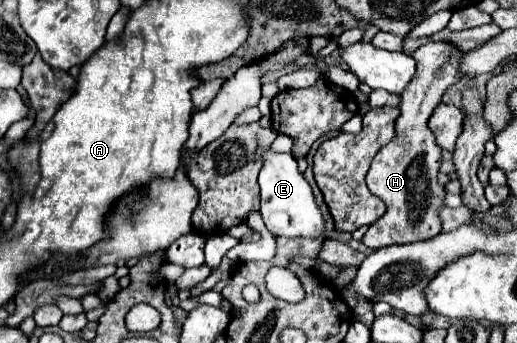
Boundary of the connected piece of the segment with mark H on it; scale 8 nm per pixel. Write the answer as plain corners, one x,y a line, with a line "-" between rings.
430,41
418,47
412,57
418,61
418,75
402,93
402,115
396,119
396,135
386,147
380,149
366,175
368,189
388,207
388,211
378,221
374,221
362,237
362,243
370,249
416,243
440,233
438,209
442,205
444,187
436,183
436,175
442,159
442,149
434,141
428,119
440,103
442,93
462,79
460,61
464,57
464,51
448,41

